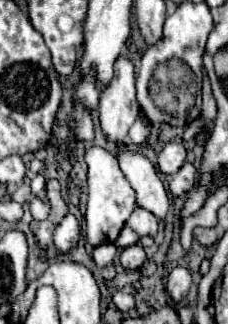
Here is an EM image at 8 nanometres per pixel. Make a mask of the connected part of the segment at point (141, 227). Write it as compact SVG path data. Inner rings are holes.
M137 207L131 217L127 219L127 225L139 233L139 235L157 235L157 227L159 227L159 219L155 219L155 215L151 215L151 211Z

